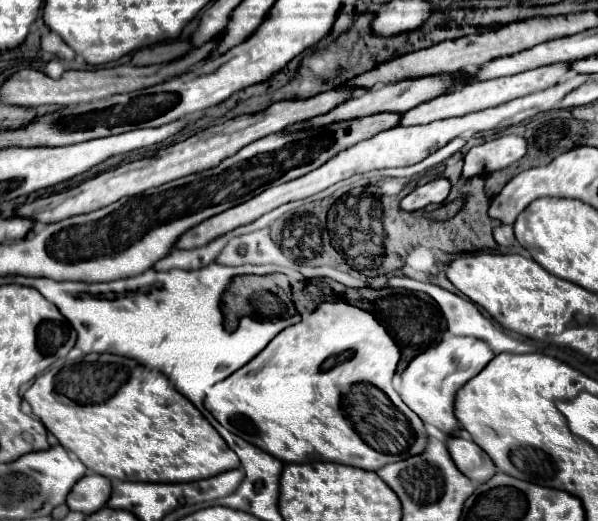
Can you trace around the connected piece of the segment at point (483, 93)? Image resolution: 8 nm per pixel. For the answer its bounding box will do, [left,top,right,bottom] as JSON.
[401,61,573,125]

